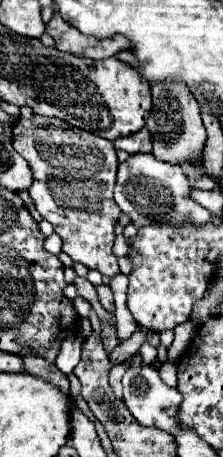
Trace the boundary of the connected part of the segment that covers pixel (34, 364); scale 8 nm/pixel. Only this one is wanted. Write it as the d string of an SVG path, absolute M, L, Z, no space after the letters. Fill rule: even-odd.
M21 354L23 358L23 364L25 364L25 372L27 374L33 374L33 376L41 376L45 380L49 380L51 384L59 386L59 390L63 392L69 392L69 380L63 372L59 372L55 368L55 364L49 364L47 360L39 358L37 354Z

